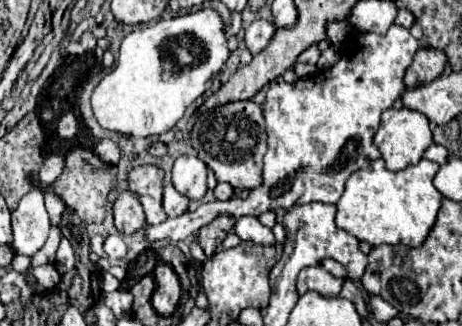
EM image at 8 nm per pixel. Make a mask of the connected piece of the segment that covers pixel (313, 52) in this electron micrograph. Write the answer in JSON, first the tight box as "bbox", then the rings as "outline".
{"bbox":[296,45,320,65],"outline":[[[312,45],[312,47],[308,47],[306,51],[302,51],[302,53],[298,55],[296,63],[312,63],[312,65],[316,65],[318,57],[320,57],[320,49],[318,49],[316,45]]]}

